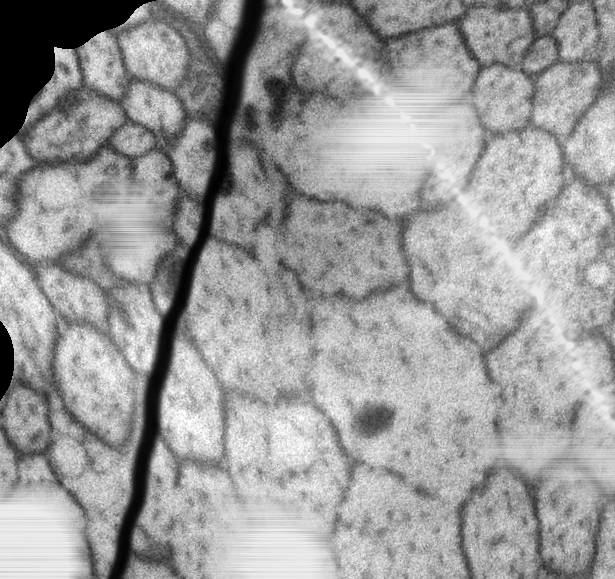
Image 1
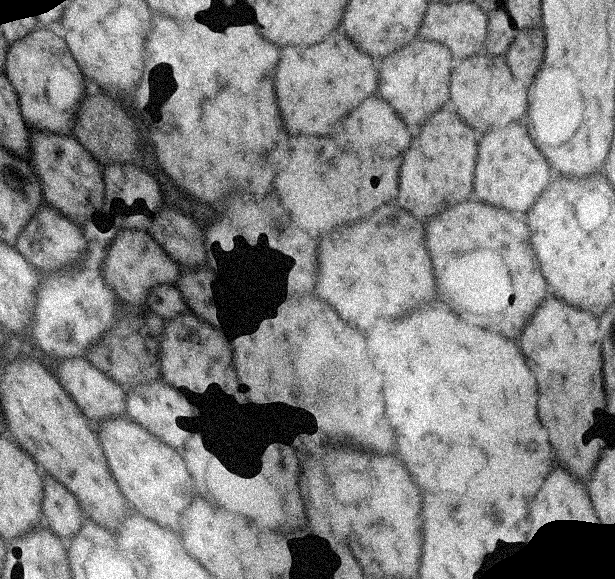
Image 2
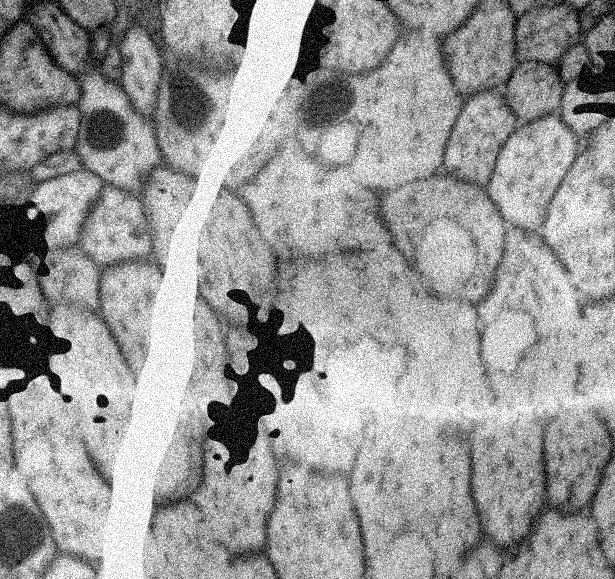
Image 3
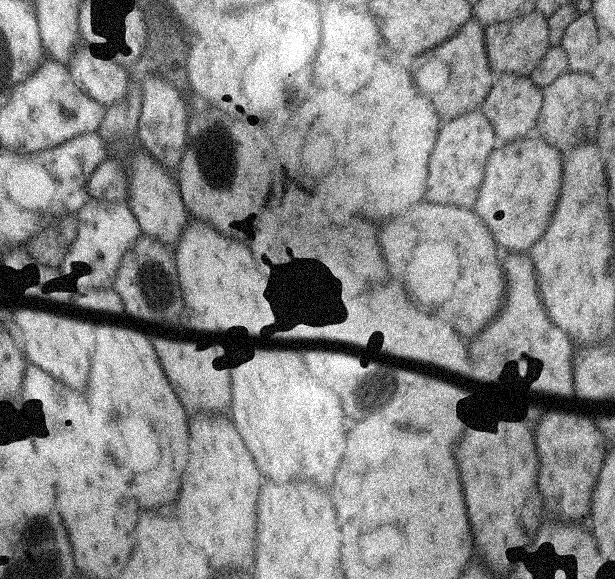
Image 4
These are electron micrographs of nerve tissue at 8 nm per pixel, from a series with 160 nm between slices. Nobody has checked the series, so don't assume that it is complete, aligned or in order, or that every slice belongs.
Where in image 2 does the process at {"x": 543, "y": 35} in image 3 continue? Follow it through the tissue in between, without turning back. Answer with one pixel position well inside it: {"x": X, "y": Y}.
{"x": 463, "y": 27}

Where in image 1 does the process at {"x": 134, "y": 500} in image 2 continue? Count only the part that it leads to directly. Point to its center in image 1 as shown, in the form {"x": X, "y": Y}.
{"x": 91, "y": 376}

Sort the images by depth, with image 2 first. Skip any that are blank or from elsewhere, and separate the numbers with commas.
2, 1, 4, 3

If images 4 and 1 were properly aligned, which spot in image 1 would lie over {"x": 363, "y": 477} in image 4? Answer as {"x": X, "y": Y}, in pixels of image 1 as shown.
{"x": 357, "y": 500}

